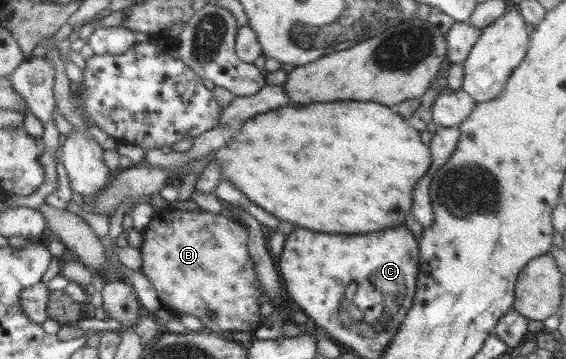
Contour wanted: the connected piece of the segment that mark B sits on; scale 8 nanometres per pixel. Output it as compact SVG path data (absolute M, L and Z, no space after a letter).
M165 207L155 213L142 234L143 241L139 248L141 268L157 291L163 308L199 318L210 333L253 333L259 327L268 309L266 292L257 278L255 262L251 261L247 245L248 232L243 224L204 210L181 211Z

